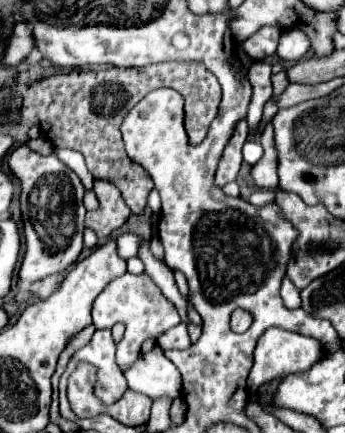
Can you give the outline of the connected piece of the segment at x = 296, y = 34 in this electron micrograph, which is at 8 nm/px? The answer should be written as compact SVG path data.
M285 30L281 34L279 40L279 48L277 48L277 56L285 62L297 62L301 60L307 50L311 48L311 40L305 32L301 30Z

